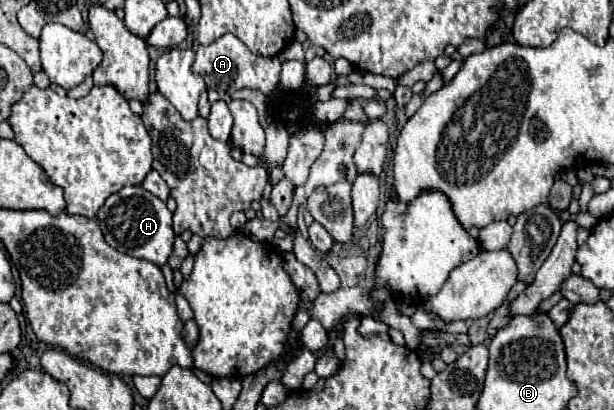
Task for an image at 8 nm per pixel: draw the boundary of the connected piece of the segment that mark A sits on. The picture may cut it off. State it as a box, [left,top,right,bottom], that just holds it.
[192,34,282,96]

